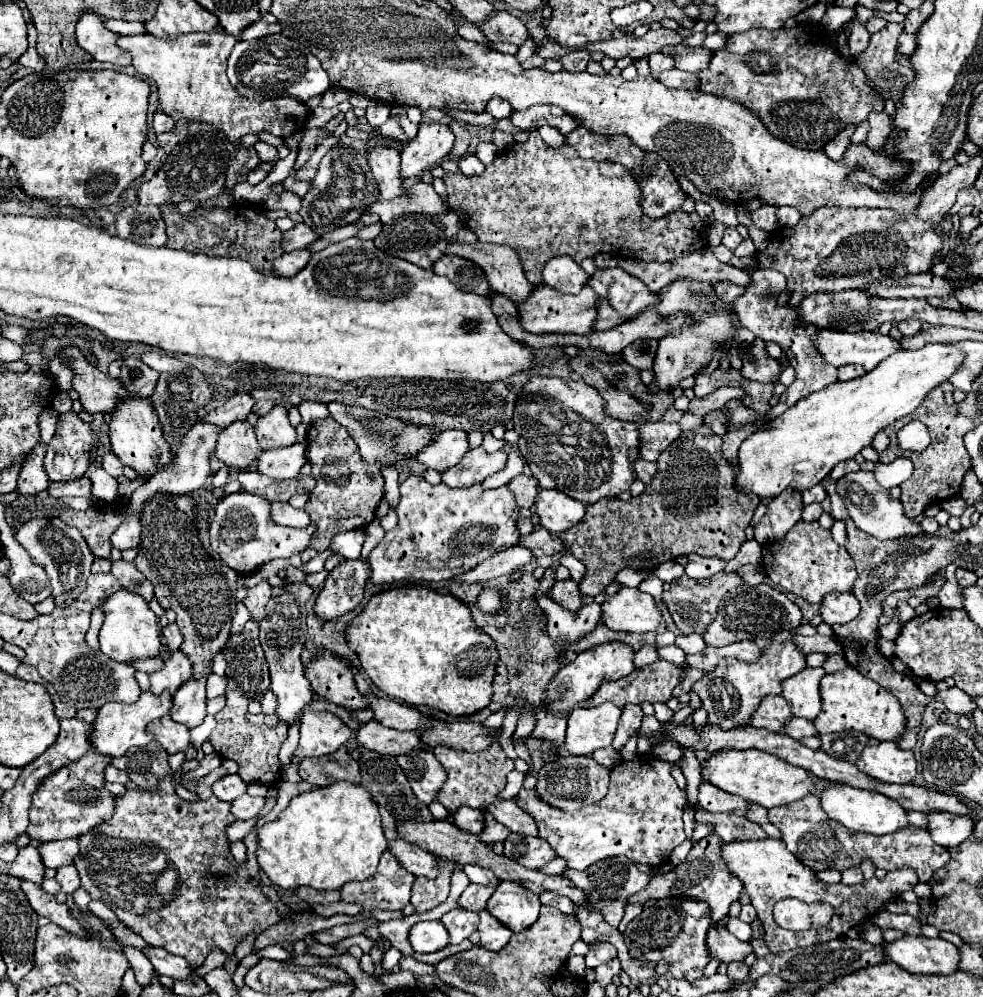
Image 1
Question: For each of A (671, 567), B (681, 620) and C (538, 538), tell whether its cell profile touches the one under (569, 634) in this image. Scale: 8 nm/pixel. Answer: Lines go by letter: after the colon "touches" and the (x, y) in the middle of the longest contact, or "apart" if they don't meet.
A: apart
B: apart
C: apart

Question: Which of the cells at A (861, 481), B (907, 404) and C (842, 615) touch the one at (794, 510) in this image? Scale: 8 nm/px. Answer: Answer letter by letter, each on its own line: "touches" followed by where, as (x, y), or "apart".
A: apart
B: touches (785, 491)
C: apart

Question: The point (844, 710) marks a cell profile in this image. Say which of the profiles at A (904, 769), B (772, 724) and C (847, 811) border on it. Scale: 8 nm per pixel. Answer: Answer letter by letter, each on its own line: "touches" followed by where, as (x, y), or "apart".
A: touches (887, 740)
B: apart
C: apart

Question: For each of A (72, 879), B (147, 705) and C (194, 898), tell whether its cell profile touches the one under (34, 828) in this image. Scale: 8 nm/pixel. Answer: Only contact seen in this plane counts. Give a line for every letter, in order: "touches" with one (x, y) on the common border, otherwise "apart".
A: apart
B: touches (102, 755)
C: touches (104, 821)

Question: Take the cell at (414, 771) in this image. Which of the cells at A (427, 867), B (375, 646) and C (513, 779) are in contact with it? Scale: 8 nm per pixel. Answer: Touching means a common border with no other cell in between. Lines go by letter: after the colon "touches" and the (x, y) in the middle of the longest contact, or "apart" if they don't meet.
A: apart
B: apart
C: apart

